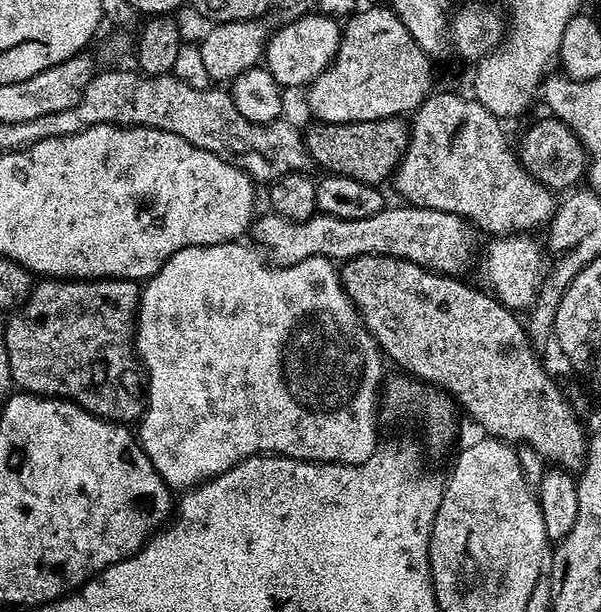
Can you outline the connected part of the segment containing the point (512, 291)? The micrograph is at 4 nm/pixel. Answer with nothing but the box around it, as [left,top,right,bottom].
[477,233,549,311]

